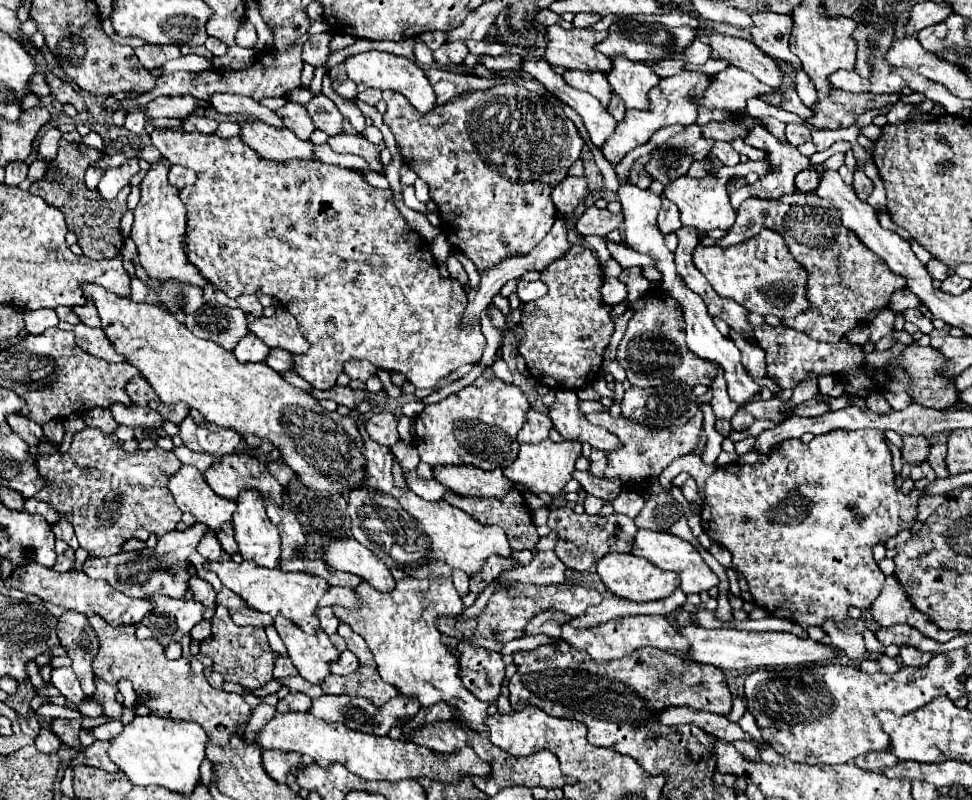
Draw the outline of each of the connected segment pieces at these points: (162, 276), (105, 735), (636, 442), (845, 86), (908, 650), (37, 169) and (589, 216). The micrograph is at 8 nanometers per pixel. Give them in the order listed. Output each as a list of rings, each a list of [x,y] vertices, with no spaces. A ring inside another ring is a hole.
[[[157,162],[151,164],[151,170],[141,182],[141,202],[135,208],[135,222],[131,230],[131,238],[137,244],[139,262],[147,270],[149,278],[157,282],[183,282],[183,284],[195,284],[201,288],[209,288],[209,280],[189,262],[187,256],[187,244],[185,244],[185,226],[177,228],[177,206],[183,206],[179,200],[179,190],[169,184],[169,162]]]
[[[107,722],[99,728],[93,728],[93,734],[97,740],[113,740],[115,736],[119,736],[123,732],[123,722]]]
[[[707,388],[707,392],[701,396],[701,402],[699,402],[699,412],[685,424],[685,426],[680,426],[677,428],[666,428],[661,430],[661,432],[649,432],[647,428],[643,428],[641,424],[637,422],[629,422],[625,420],[623,416],[619,418],[611,418],[609,414],[588,414],[586,415],[587,420],[591,424],[597,424],[597,426],[605,426],[609,432],[613,432],[615,436],[621,438],[623,442],[623,448],[617,450],[617,452],[611,452],[607,456],[609,464],[607,464],[607,470],[605,470],[605,478],[619,478],[623,484],[627,482],[645,482],[647,478],[657,478],[663,468],[667,468],[677,456],[681,454],[687,454],[691,452],[699,438],[701,438],[701,422],[703,422],[703,410],[701,406],[703,404],[709,404],[713,398],[713,388]]]
[[[837,70],[829,76],[829,82],[832,88],[845,92],[869,92],[869,80],[859,78],[859,74],[853,70]]]
[[[899,646],[899,654],[905,666],[923,666],[933,658],[931,652],[921,652],[915,646]]]
[[[35,160],[35,162],[31,162],[31,166],[29,166],[29,180],[31,182],[37,182],[37,180],[41,180],[43,176],[45,176],[45,170],[47,170],[47,162],[43,162],[43,160]]]
[[[589,206],[583,216],[577,220],[577,232],[583,236],[607,236],[611,230],[621,228],[623,214],[613,214],[609,210],[599,210],[597,206]]]

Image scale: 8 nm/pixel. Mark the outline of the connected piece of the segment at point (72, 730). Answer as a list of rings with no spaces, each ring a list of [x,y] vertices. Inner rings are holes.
[[[53,720],[53,726],[51,730],[63,740],[63,744],[71,746],[71,748],[77,748],[77,750],[83,750],[81,748],[81,742],[79,742],[79,726],[81,722],[79,720]]]

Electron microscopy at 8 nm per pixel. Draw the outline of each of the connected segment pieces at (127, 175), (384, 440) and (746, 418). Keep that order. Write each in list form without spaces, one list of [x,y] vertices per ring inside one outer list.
[[[129,158],[121,168],[115,170],[107,170],[105,176],[101,178],[97,190],[105,200],[115,200],[117,194],[131,184],[131,178],[139,172],[139,160],[137,158]]]
[[[377,412],[365,422],[367,434],[375,440],[381,442],[383,446],[395,446],[399,442],[397,434],[397,418],[391,412]]]
[[[739,408],[737,414],[731,418],[731,426],[733,426],[733,430],[737,430],[737,432],[747,430],[751,424],[753,424],[753,416],[747,414],[743,408]]]

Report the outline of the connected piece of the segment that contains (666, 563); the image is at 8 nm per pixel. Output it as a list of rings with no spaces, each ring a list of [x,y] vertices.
[[[639,530],[637,536],[635,536],[635,546],[633,546],[631,554],[653,562],[661,570],[673,570],[673,572],[677,572],[679,580],[681,580],[679,588],[685,594],[701,594],[701,592],[707,592],[711,588],[719,586],[717,574],[707,566],[707,562],[699,554],[699,550],[691,542],[681,540],[681,538],[673,536],[673,534],[659,534],[659,532],[653,532],[653,530]]]

